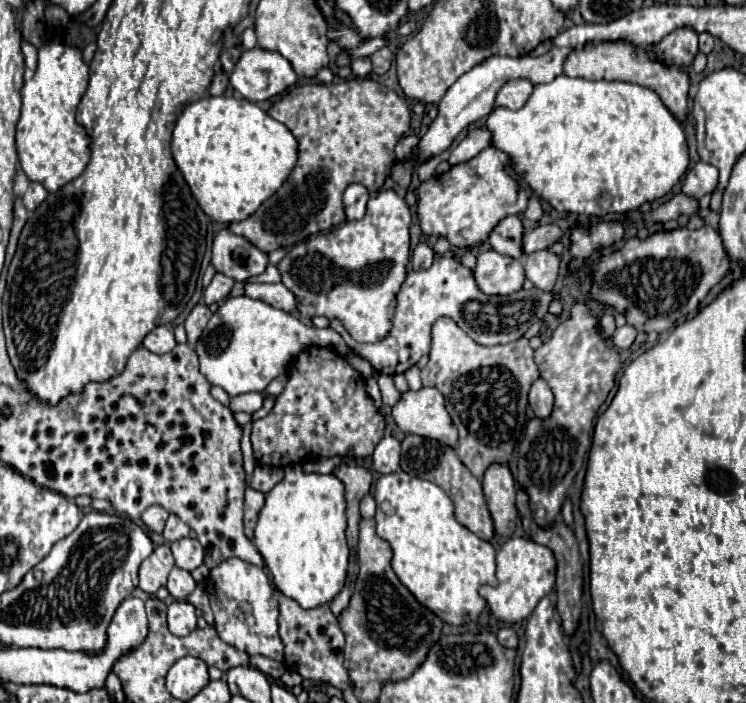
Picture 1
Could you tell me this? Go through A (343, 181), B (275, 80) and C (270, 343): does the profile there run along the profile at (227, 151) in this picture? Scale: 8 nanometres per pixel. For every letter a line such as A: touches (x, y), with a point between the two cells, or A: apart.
A: touches (288, 174)
B: touches (248, 99)
C: apart

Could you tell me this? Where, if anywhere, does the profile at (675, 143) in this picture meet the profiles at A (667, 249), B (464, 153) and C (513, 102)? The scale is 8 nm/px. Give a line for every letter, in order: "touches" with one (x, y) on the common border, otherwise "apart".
A: apart
B: touches (490, 134)
C: touches (516, 109)

